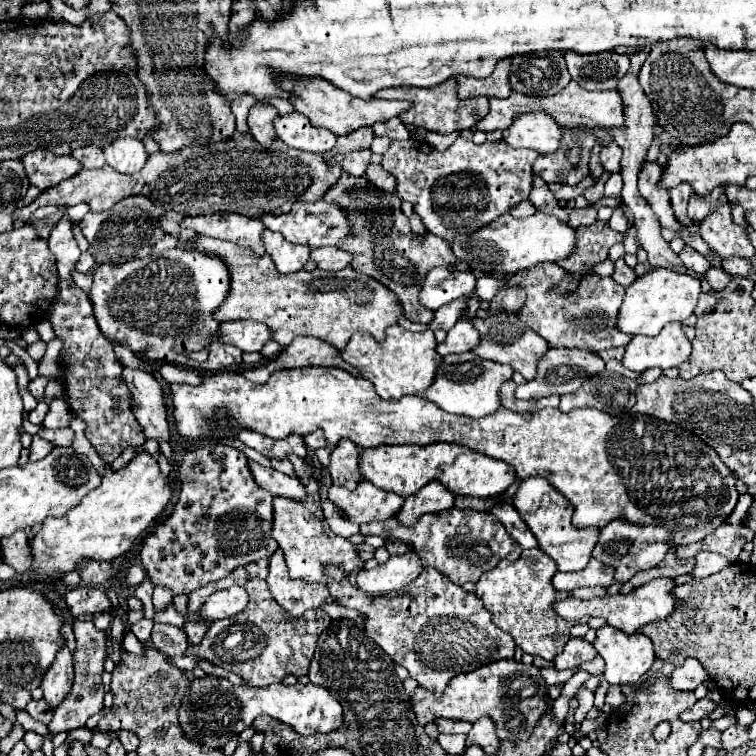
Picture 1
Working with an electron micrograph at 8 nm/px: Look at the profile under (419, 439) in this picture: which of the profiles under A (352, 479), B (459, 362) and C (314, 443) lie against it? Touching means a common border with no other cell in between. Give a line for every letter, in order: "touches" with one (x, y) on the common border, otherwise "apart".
A: touches (350, 440)
B: touches (456, 413)
C: touches (315, 431)

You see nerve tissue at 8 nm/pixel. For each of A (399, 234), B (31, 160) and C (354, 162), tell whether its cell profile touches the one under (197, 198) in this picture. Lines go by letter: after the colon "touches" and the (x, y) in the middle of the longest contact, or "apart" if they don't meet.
A: touches (332, 185)
B: touches (62, 181)
C: touches (335, 164)

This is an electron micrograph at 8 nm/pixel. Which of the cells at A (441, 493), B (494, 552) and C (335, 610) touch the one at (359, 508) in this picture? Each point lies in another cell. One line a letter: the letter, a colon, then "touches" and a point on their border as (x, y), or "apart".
A: touches (400, 509)
B: touches (377, 520)
C: apart

